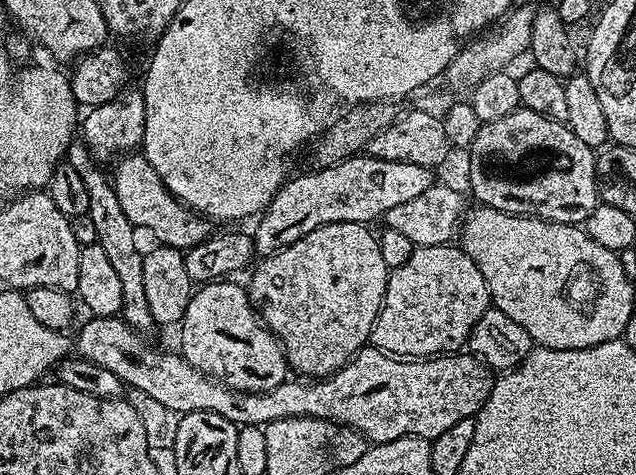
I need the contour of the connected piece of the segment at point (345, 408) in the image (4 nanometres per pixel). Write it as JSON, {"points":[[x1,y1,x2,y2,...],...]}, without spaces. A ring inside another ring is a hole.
{"points":[[91,317,89,321,83,324,78,342,76,338,79,359,115,374,124,385,147,394,156,405,175,410,175,415,216,412,239,428,265,428,269,422,285,418,326,418,341,426,353,426,370,444,400,440,405,434,433,440,440,432,448,432,452,424,477,416,496,381,490,367,469,352,411,360,395,358,367,344,335,374,321,380,287,380,263,394,246,394,200,372,181,353,153,350,121,317]]}

